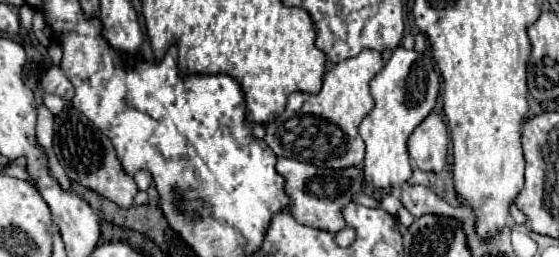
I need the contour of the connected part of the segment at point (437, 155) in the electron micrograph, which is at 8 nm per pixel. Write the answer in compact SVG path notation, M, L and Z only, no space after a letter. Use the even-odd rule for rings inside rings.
M429 113L409 137L413 167L421 171L441 171L447 159L447 125L439 113Z

